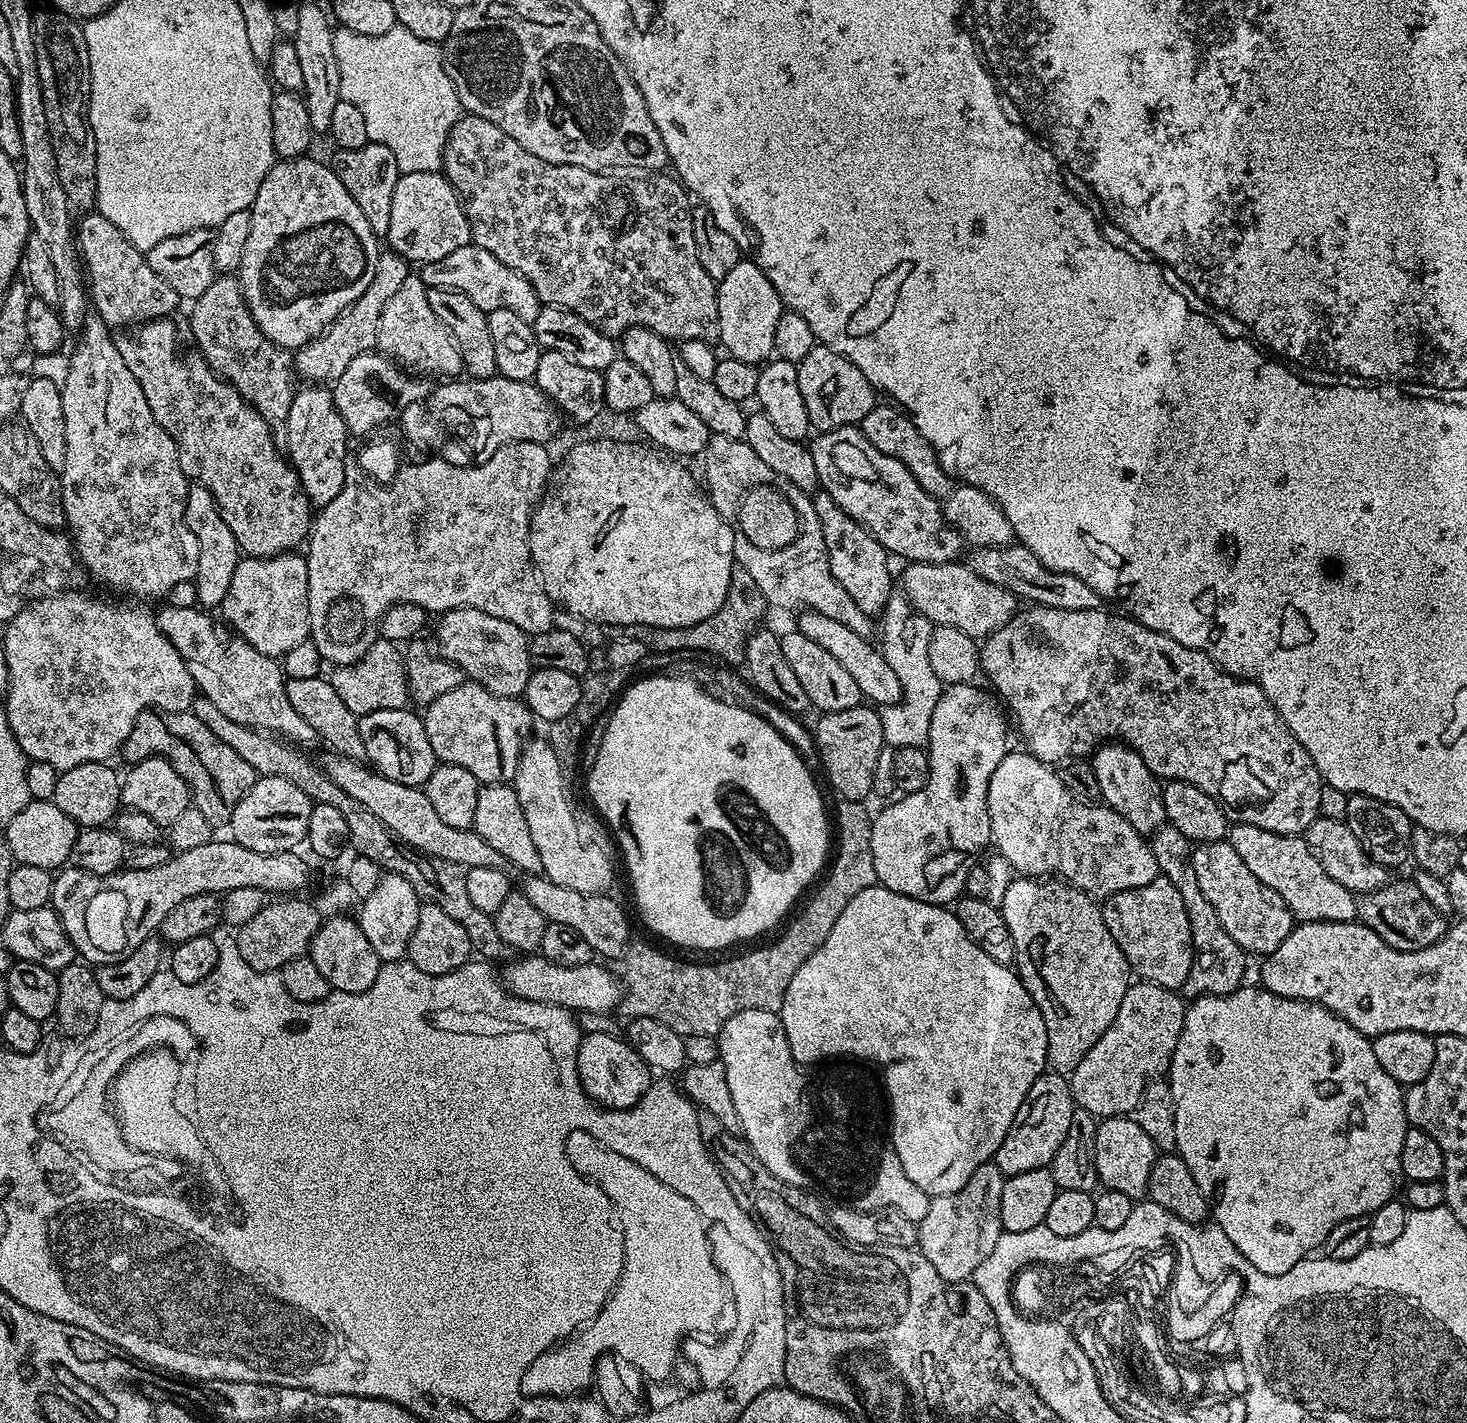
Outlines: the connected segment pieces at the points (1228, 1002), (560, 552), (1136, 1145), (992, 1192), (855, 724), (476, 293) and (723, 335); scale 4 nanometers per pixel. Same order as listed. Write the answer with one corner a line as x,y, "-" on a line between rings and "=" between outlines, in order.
1241,986
1229,996
1201,996
1187,1005
1184,1013
1182,1034
1172,1055
1166,1079
1174,1094
1176,1111
1176,1147
1180,1159
1186,1162
1194,1182
1214,1205
1214,1220
1224,1231
1227,1242
1237,1253
1245,1256
1250,1266
1258,1266
1262,1274
1282,1276
1294,1266
1301,1264
1312,1252
1321,1247
1324,1239
1344,1220
1355,1216
1367,1217
1378,1211
1396,1195
1396,1187
1402,1184
1400,1159
1404,1139
1408,1137
1408,1114
1404,1109
1402,1085
1382,1068
1374,1050
1372,1040
1363,1036
1341,1016
1334,1015
1320,1004
1308,1000
1282,998
1268,992
1263,986
1248,988
=
584,440
576,444
564,456
564,461
555,465
546,485
546,495
532,510
530,522
530,554
540,573
546,594
553,605
565,608
584,620
593,620
596,624
645,624
648,628
685,628
694,626
713,616
726,602
728,587
732,584
732,569
736,564
737,533
732,532
733,525
725,522
712,505
711,499
696,485
696,480
683,468
675,455
655,446
644,444
623,444
620,440
=
1105,1116
1096,1125
1096,1174
1105,1189
1113,1188
1122,1194
1140,1198
1148,1192
1148,1183
1156,1168
1156,1143
1138,1126
1131,1116
=
995,1162
983,1164
974,1172
970,1182
962,1186
962,1190
931,1197
926,1214
919,1217
918,1251
951,1284
971,1281
978,1266
982,1266
994,1246
998,1246
998,1238
1004,1232
1002,1190
1005,1179
=
861,704
850,710
826,712
819,718
816,728
814,726
814,735
829,784
839,799
865,801
865,797
873,793
874,767
877,765
878,754
886,746
879,711
=
473,243
462,246
462,250
454,250
454,254
446,254
446,258
438,258
438,262
423,265
418,275
428,289
458,290
466,294
466,298
470,298
474,306
487,313
499,308
514,310
514,314
519,314
522,318
526,318
526,322
532,324
538,318
542,307
534,286
530,286
526,277
510,270
510,266
498,262
494,254
477,248
=
741,259
740,264
717,283
716,297
720,323
719,343
724,344
723,351
742,362
763,365
773,355
774,329
778,327
778,318
786,310
770,278
766,278
764,271
751,259

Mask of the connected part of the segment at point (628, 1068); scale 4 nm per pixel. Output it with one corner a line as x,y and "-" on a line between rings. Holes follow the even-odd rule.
592,1032
578,1046
578,1078
589,1101
601,1108
632,1108
648,1093
654,1083
653,1073
628,1043
627,1039
608,1032
-
652,1075
652,1076
651,1076

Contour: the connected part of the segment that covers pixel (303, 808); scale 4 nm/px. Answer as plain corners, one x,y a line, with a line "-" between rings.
259,777
250,790
243,795
228,819
231,839
247,849
259,853
278,853
295,849
308,835
308,824
312,801
298,789
282,778

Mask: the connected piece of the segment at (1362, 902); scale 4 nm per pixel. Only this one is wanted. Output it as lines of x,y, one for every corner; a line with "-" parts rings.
1411,881
1390,882
1376,891
1363,893
1357,899
1357,917
1368,929
1374,930
1376,934
1391,948
1399,952
1417,952
1434,945
1444,936
1448,929
1448,920
1441,915
1433,906
1425,900
1420,890

